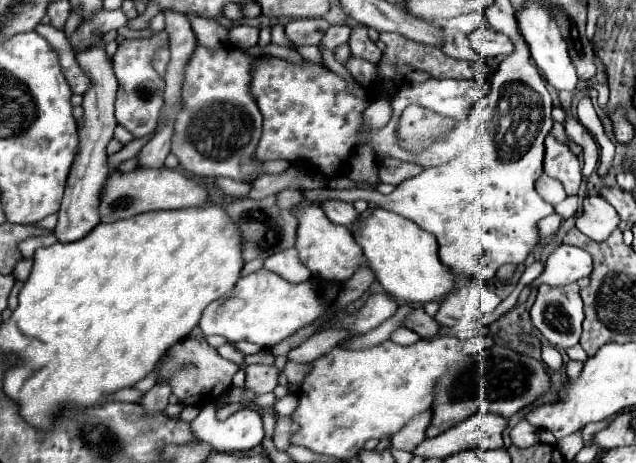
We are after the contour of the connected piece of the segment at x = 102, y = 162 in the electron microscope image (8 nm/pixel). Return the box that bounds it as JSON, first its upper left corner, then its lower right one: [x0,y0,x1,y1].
[55,39,117,243]

